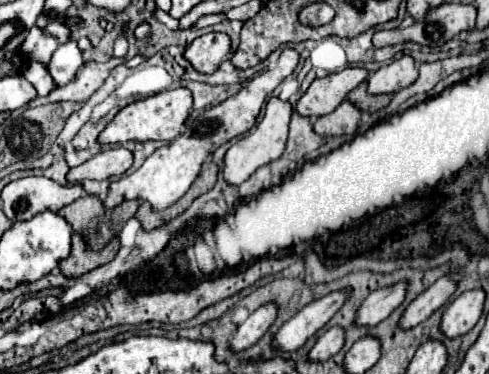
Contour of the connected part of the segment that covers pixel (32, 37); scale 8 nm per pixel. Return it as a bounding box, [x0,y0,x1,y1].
[20,28,58,66]

